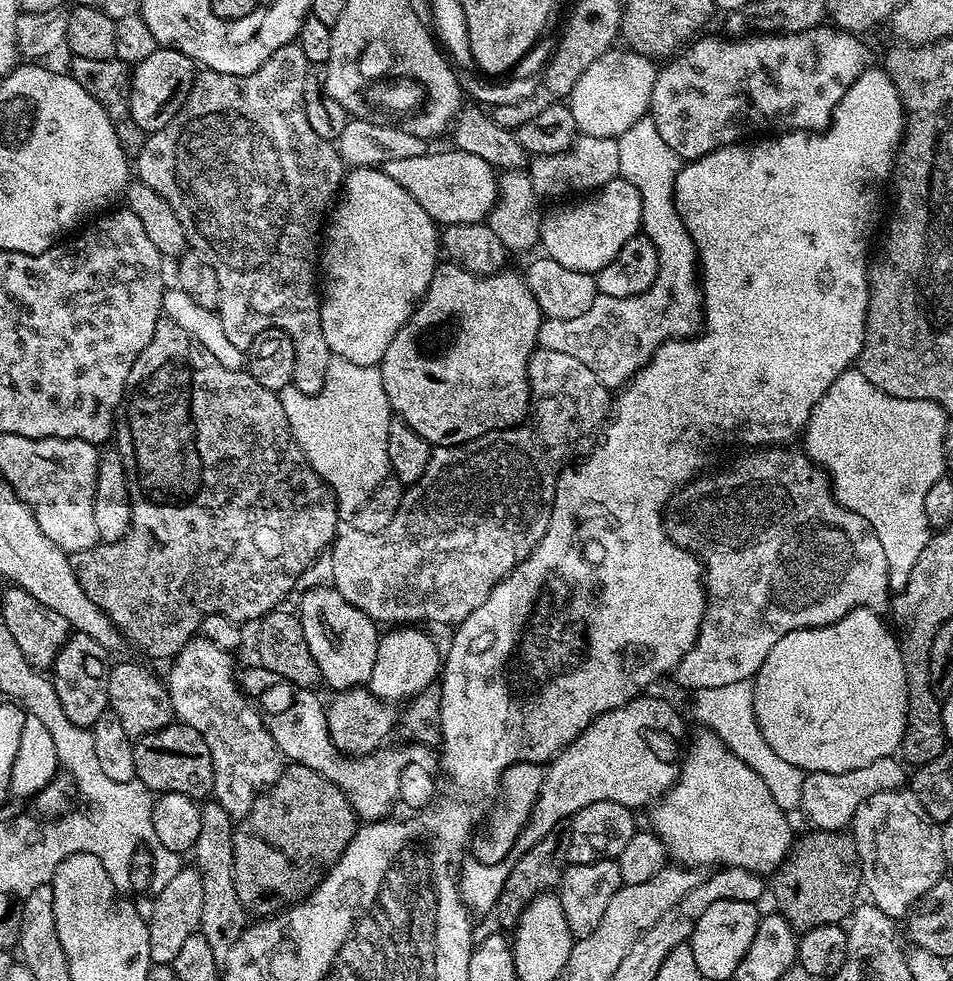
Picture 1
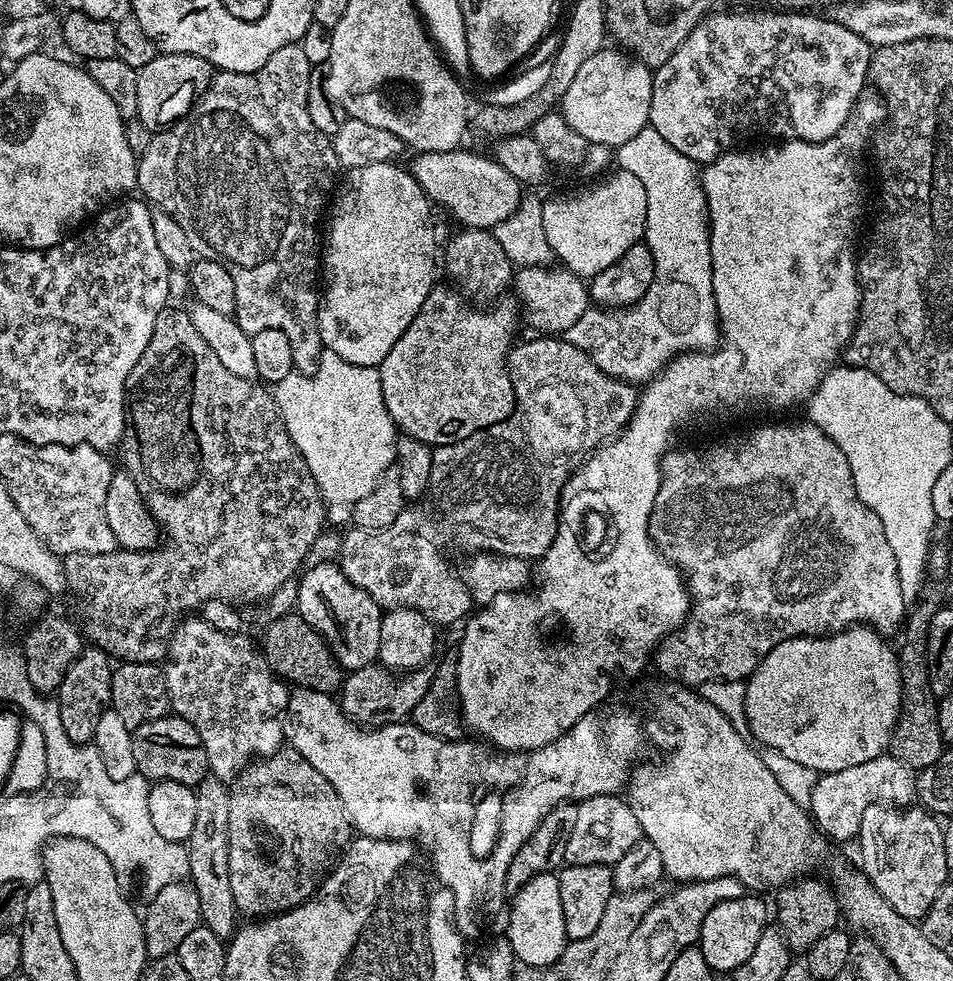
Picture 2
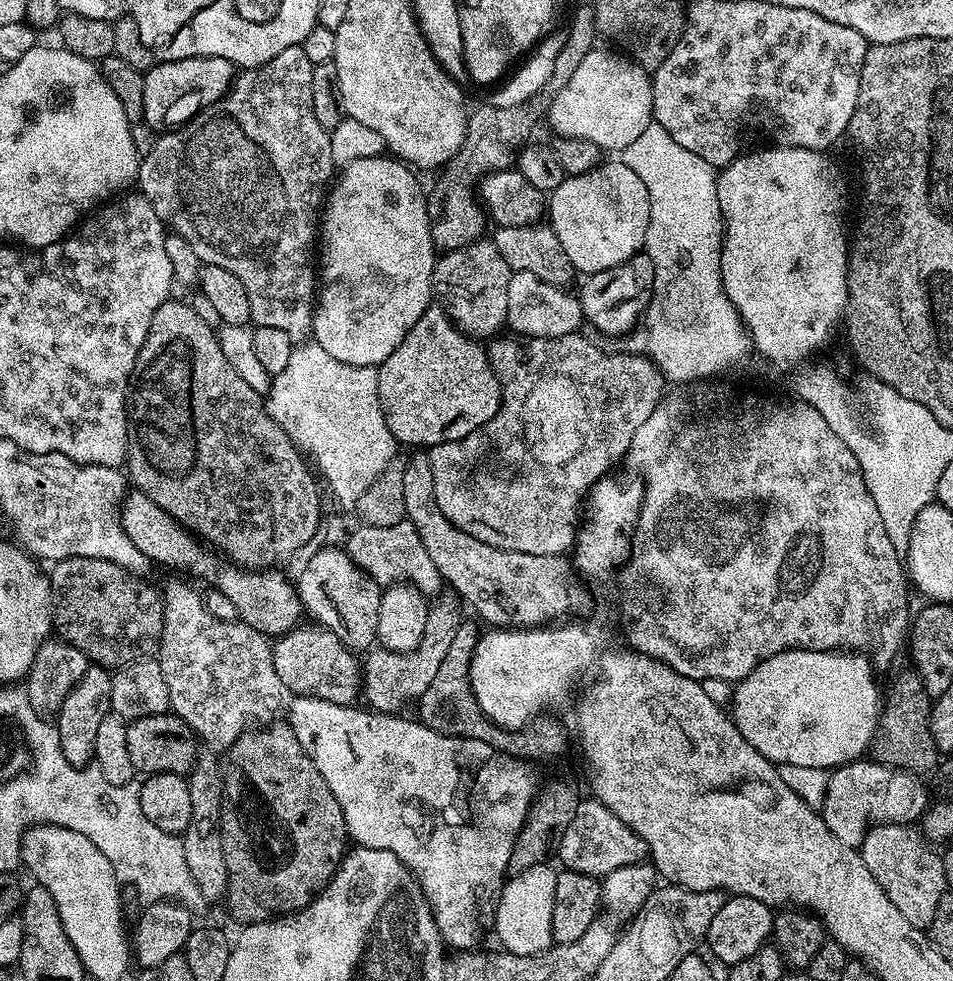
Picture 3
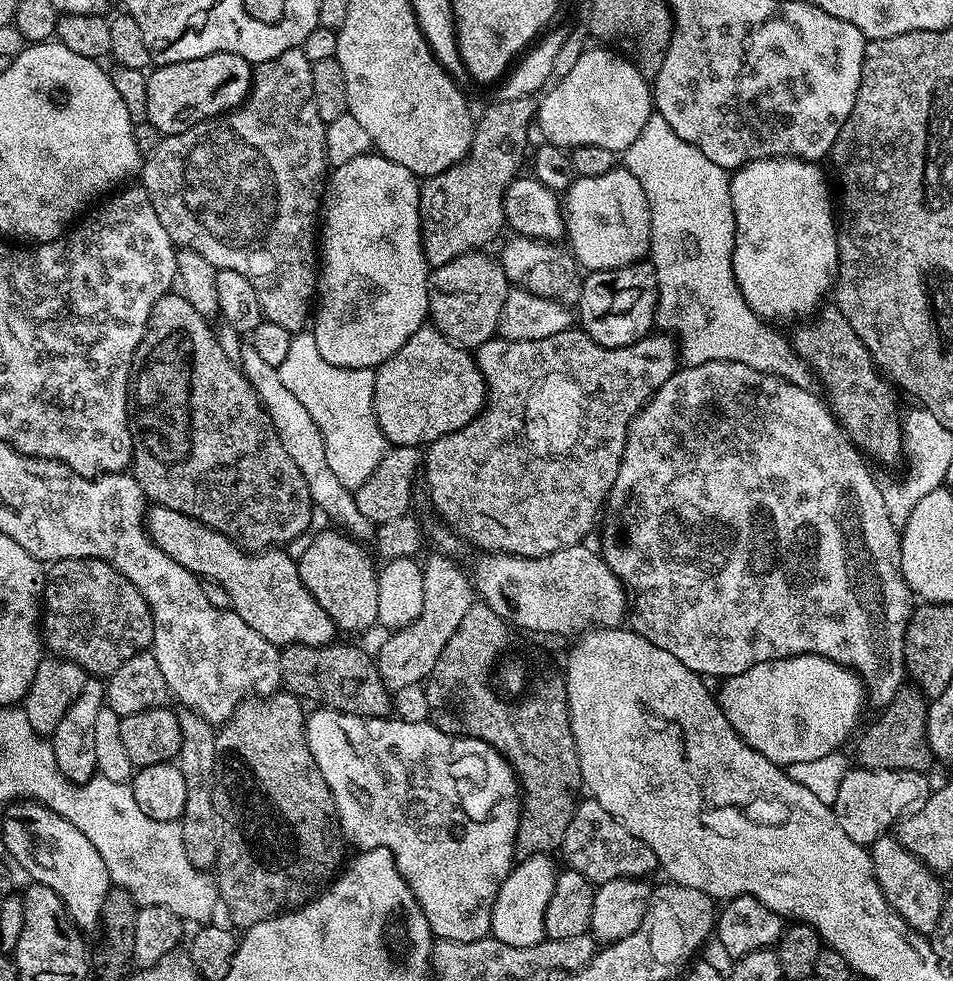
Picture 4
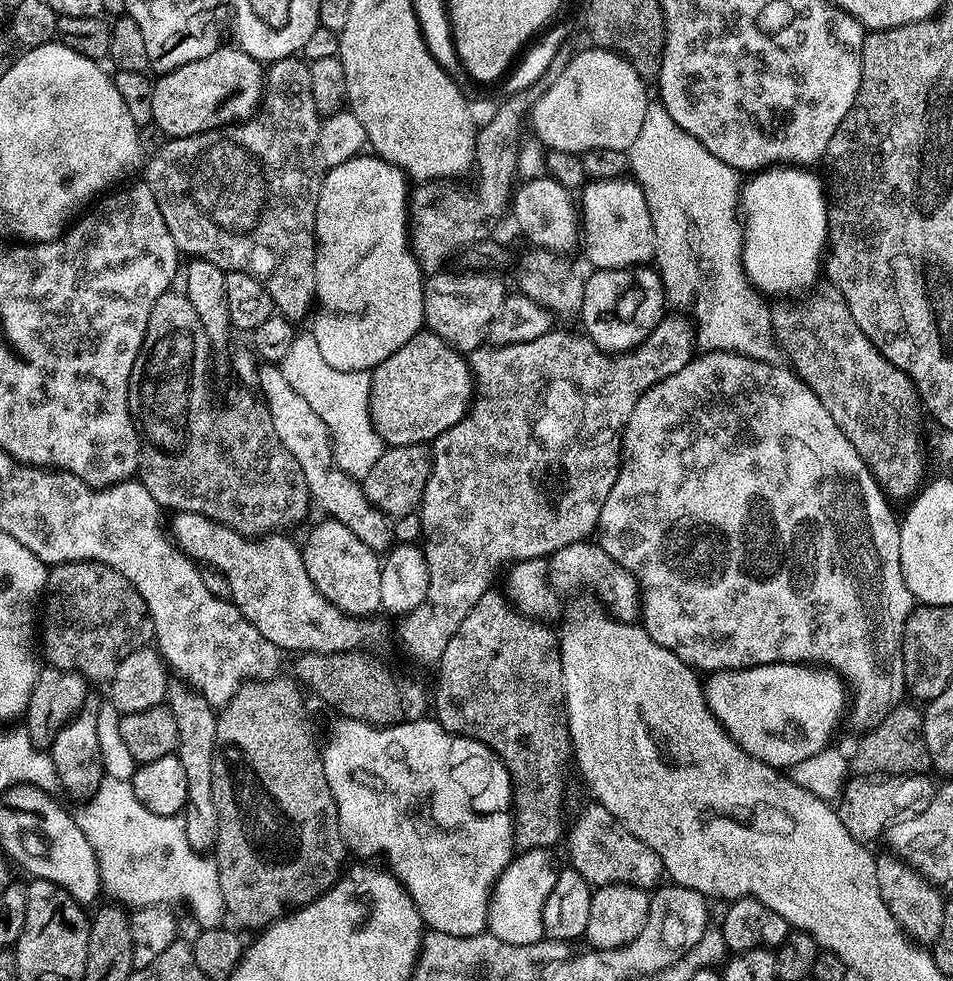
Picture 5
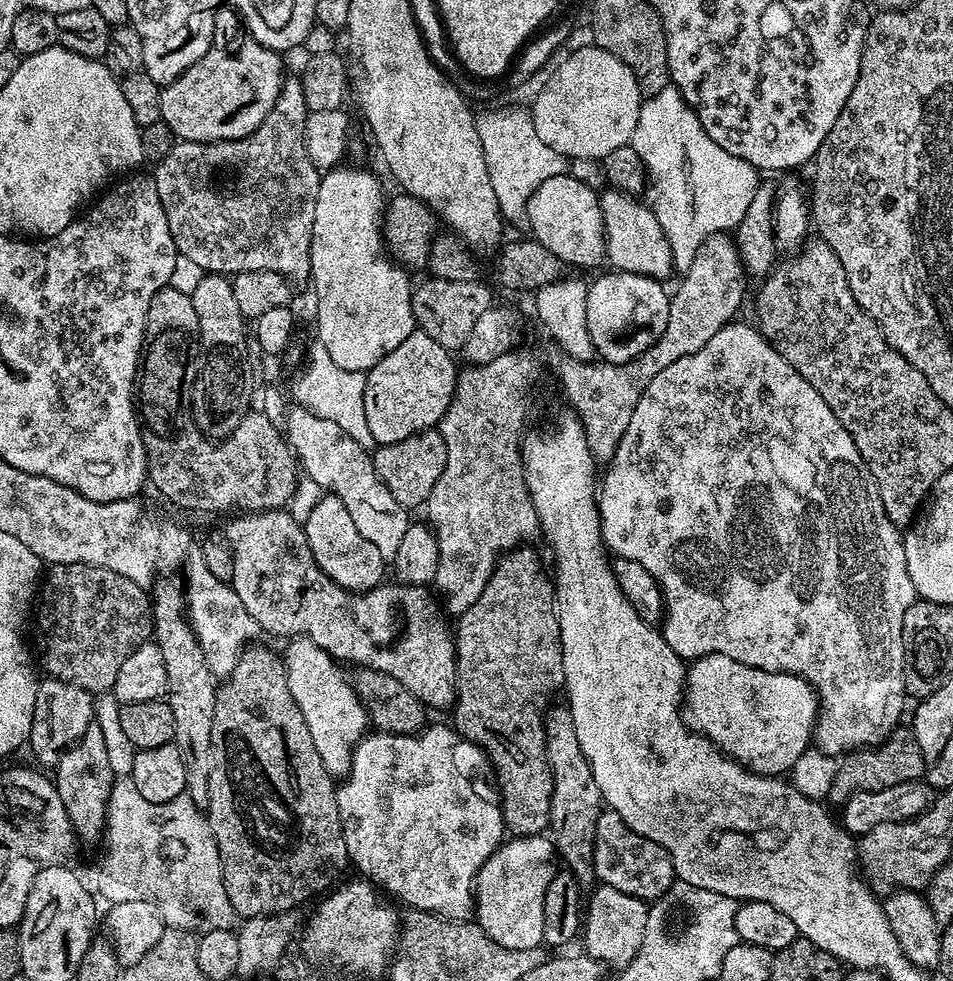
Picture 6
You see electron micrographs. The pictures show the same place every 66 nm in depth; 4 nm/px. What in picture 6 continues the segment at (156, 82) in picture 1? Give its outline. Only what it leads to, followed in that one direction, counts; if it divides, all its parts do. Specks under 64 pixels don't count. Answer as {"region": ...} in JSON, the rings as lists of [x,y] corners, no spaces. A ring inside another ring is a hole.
{"region":[[[225,6],[216,9],[216,29],[212,32],[212,45],[194,66],[190,66],[174,82],[163,85],[162,114],[160,119],[166,126],[170,126],[173,137],[183,142],[218,142],[219,140],[237,140],[246,138],[262,122],[266,122],[266,114],[274,110],[280,92],[284,88],[286,73],[284,73],[284,59],[281,53],[272,48],[262,46],[242,27],[241,17],[235,8]]]}

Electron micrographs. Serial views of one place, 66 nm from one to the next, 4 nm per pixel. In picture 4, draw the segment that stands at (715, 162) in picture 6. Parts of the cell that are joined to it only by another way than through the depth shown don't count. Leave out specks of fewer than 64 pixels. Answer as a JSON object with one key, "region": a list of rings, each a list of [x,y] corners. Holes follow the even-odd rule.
{"region":[[[653,114],[646,122],[646,126],[642,126],[642,134],[638,134],[638,138],[634,138],[634,142],[630,142],[629,148],[631,148],[632,152],[625,148],[622,153],[623,167],[627,168],[630,174],[634,174],[634,178],[638,178],[638,182],[642,182],[642,190],[646,190],[650,212],[656,212],[656,255],[650,258],[650,263],[656,270],[655,327],[663,330],[665,333],[674,334],[675,339],[678,341],[679,359],[685,365],[714,362],[715,360],[742,362],[746,366],[754,366],[755,368],[762,369],[764,372],[772,372],[774,375],[780,376],[794,386],[811,389],[813,387],[812,384],[814,384],[814,373],[812,369],[792,351],[792,345],[787,335],[779,336],[774,329],[767,328],[764,325],[767,323],[744,301],[740,287],[736,284],[736,279],[732,273],[732,251],[736,245],[736,223],[734,222],[734,214],[732,213],[729,173],[725,169],[714,166],[714,162],[710,162],[710,158],[706,158],[706,154],[702,154],[702,150],[698,150],[690,142],[678,138],[678,134],[674,134],[674,130],[670,128],[670,122],[666,122],[666,118],[662,118],[658,114]]]}

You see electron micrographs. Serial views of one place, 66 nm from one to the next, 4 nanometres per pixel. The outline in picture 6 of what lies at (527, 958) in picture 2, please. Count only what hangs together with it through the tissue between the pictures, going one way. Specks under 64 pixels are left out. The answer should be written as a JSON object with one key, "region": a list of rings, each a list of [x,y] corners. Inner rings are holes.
{"region":[[[547,835],[512,836],[505,839],[476,876],[474,916],[480,928],[490,939],[498,942],[498,946],[506,946],[506,950],[530,950],[541,947],[544,944],[542,902],[546,902],[546,886],[550,886],[557,871],[556,846]]]}

